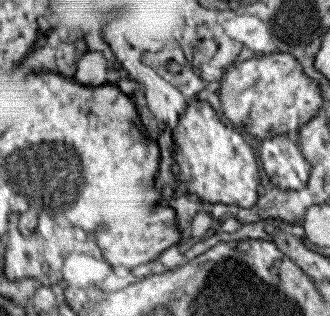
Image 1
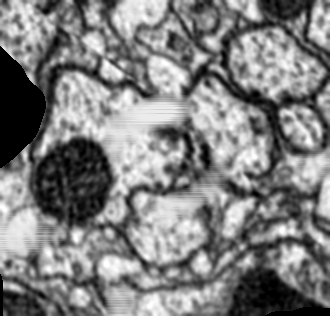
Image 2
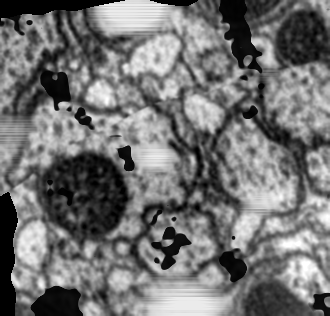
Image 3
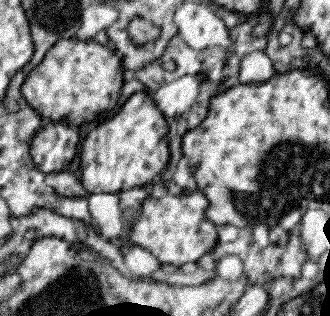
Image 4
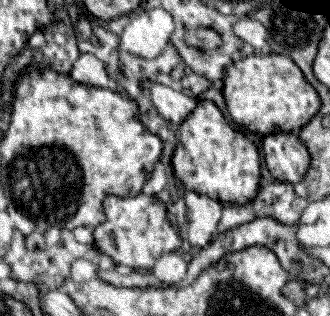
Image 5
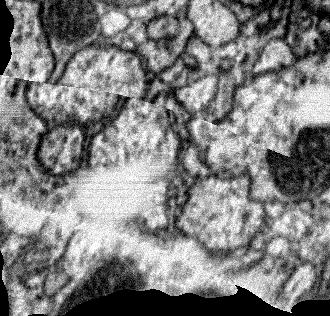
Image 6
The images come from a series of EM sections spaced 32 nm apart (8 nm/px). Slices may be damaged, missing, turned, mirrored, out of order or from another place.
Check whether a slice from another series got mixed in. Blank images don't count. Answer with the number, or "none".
none

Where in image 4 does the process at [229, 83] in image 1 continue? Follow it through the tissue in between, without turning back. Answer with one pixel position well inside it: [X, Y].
[78, 81]

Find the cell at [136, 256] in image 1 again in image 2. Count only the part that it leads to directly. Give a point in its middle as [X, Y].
[167, 230]

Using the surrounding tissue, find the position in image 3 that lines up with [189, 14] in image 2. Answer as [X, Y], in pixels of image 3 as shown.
[199, 63]

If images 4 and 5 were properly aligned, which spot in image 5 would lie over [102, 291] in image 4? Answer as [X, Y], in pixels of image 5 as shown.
[206, 302]

